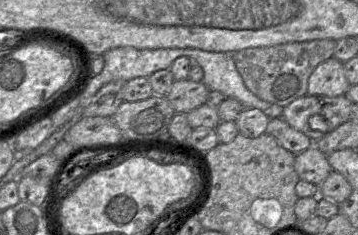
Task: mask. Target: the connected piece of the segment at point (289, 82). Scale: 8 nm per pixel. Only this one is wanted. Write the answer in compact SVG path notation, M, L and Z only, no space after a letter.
M319 39L267 47L247 48L232 55L245 86L259 99L286 107L307 95L309 77L315 68L334 55L337 41Z

